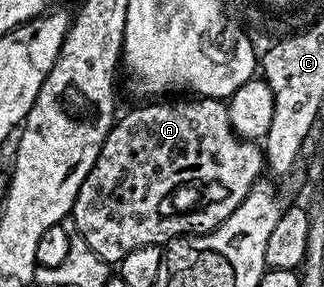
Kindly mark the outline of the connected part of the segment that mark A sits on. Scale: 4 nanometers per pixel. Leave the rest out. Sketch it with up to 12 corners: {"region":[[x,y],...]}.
{"region":[[224,99],[145,102],[71,213],[110,266],[214,232],[267,165]]}

